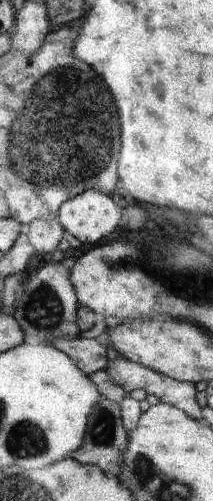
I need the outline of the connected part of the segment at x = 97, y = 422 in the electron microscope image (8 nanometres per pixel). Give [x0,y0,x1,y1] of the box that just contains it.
[69,396,127,477]

